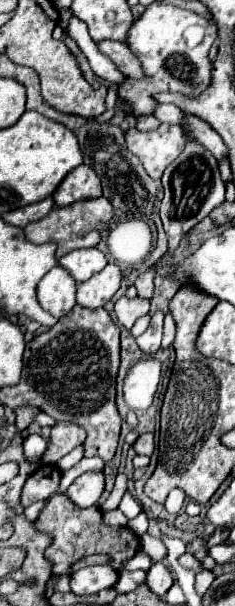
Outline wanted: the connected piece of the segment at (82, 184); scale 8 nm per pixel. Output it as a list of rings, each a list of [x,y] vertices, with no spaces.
[[[89,165],[75,167],[63,181],[61,187],[53,193],[55,205],[65,207],[81,199],[91,199],[101,195],[101,181],[97,179],[97,173]]]

